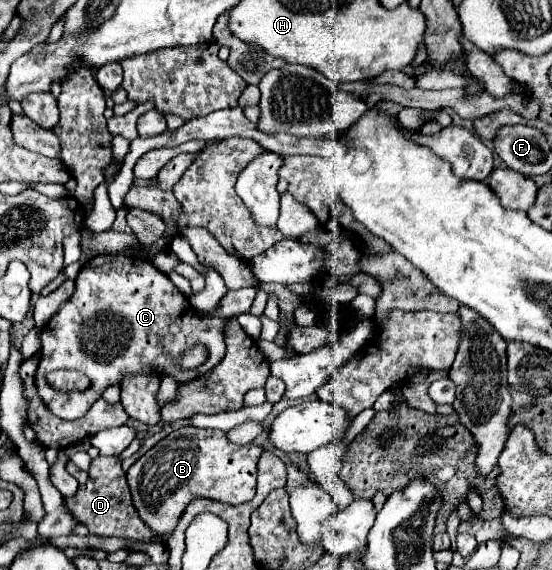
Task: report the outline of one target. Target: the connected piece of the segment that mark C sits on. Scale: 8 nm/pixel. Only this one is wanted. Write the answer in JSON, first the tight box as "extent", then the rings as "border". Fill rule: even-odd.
{"extent":[36,255,234,419],"border":[[[96,255],[88,263],[84,263],[80,275],[76,277],[76,289],[72,297],[58,307],[58,311],[52,315],[52,319],[46,323],[46,327],[40,333],[42,347],[40,347],[40,365],[36,369],[36,389],[40,399],[48,403],[48,409],[60,417],[60,419],[80,419],[80,415],[86,415],[88,407],[102,395],[102,391],[108,385],[120,385],[126,375],[136,375],[136,373],[156,373],[158,377],[172,377],[176,379],[178,385],[188,383],[192,379],[198,379],[200,375],[212,371],[216,367],[224,353],[226,353],[226,343],[224,343],[224,327],[226,321],[232,321],[234,317],[204,317],[194,307],[188,303],[188,299],[172,285],[172,281],[158,271],[152,263],[138,261],[128,255]],[[188,343],[210,343],[210,357],[200,369],[182,371],[178,367],[178,361],[182,351],[188,347]],[[56,369],[76,369],[86,373],[92,379],[92,387],[86,389],[84,393],[56,393],[52,391],[44,375]]]}

